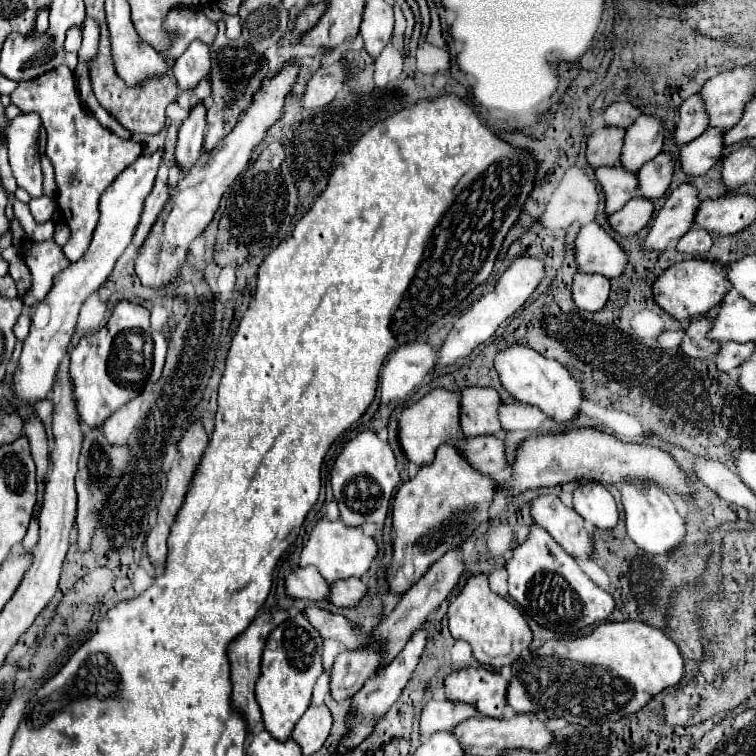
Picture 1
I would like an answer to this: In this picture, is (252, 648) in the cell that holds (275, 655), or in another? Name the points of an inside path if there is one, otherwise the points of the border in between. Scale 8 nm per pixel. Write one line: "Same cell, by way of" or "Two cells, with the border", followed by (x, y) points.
Two cells, with the border (262, 721), (262, 713), (255, 695), (256, 682), (260, 677), (262, 652), (268, 636), (274, 631), (274, 628), (277, 628), (289, 618), (290, 613)

